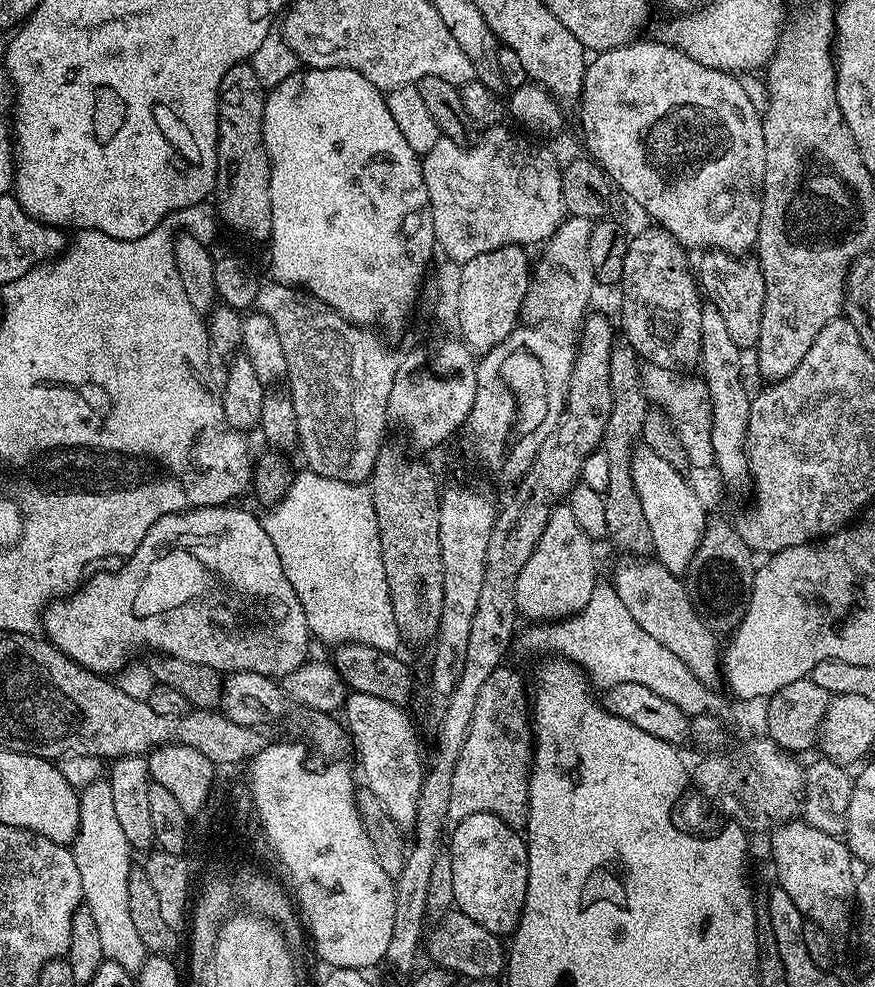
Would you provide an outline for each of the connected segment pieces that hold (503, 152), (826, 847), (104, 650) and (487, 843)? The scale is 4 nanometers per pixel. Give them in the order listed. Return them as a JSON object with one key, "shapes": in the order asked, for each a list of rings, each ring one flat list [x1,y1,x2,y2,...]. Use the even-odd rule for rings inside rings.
{"shapes":[[[489,127,477,144,467,146,442,138,434,142,434,150,423,153,436,243,456,266,498,247,543,245,566,219,561,165,538,145,519,140,504,127]],[[802,818,779,825,771,833,773,856,779,887,786,890,805,919,813,919,833,933,844,931,856,912,856,882,854,857,847,843,839,836,826,834,810,826]],[[240,506,190,508,186,512,175,512,158,518,158,522,154,522,154,526,150,526,150,530,146,530,140,545,135,548,131,556,121,563,124,565,117,572,100,572,97,576,92,577,89,575,77,587,75,592,53,600,44,609,42,613,42,632,48,643,53,644,58,651,65,652,75,664,80,664,86,670,97,674,119,673,122,668,119,660,127,652,132,652,135,648,142,647,143,644,149,648,149,653,182,658,182,662,205,664,221,674,253,672,254,674,279,678,290,674,290,670,298,670,298,666,305,664,310,656,310,653,308,653,310,633,306,622,306,614,302,610,302,602,298,598,294,586,290,586,290,578,286,578,286,574,282,570,278,550,274,550,274,542,270,538,270,534,266,534,263,519,259,515,255,516,254,513,247,512,244,508,236,507]],[[470,814,470,818,455,821,452,832,452,845,446,850,452,855,454,866,454,898,455,907,466,918,474,918,478,926,490,930,501,938,515,933,520,915,526,902,526,886,528,885,528,846,525,837,517,829,512,828,495,814]]]}

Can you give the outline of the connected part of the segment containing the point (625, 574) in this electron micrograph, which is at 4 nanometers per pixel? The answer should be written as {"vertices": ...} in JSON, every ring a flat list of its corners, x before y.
{"vertices":[[620,558,610,576,610,583,616,588,618,596,630,610,632,617,646,630,647,634,661,646,666,646,672,654,684,662,690,672,702,683,716,686,722,680,722,644,719,644,717,633,698,614,696,603,692,600,692,593,686,587,685,581,676,576,666,566,662,566,655,558]]}

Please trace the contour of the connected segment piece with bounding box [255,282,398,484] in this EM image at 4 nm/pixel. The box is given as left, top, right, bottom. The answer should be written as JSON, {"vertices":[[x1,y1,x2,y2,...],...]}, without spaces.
{"vertices":[[261,283,256,294,255,307,274,322,282,351,286,353,286,388,292,397,294,418,298,426,299,451,304,451,304,460,311,471,338,482,364,484,371,477,381,448,385,447,384,431,390,428,388,403,394,386,394,374,398,356,384,345,380,336,375,336,371,327,355,324,338,314,317,296,293,288,290,284]]}

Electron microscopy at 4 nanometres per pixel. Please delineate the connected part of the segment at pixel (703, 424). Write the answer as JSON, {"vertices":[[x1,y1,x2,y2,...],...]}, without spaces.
{"vertices":[[644,362,640,365,640,381,649,405,668,415,682,446,686,446,688,463,693,469,709,468,716,463,715,444,712,437,712,403,708,381,696,374,681,374,662,370,662,366]]}

